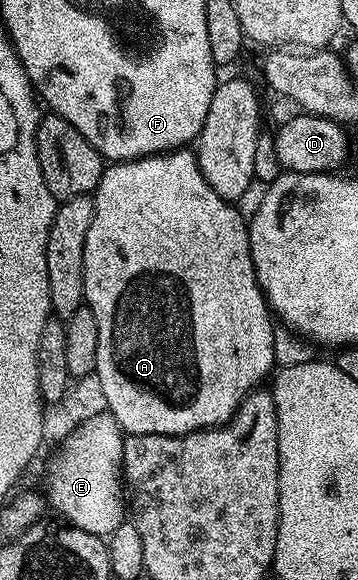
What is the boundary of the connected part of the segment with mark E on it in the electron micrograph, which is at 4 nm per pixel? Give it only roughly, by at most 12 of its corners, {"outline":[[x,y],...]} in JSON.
{"outline":[[109,411],[78,425],[50,501],[103,539],[128,517],[124,431]]}

